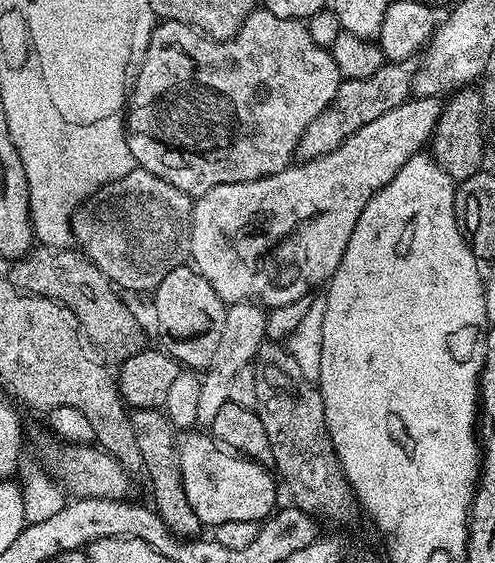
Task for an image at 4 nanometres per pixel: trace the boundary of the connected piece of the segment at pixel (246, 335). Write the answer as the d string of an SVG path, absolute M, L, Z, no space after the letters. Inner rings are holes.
M235 303L228 308L227 318L225 319L225 331L221 331L221 344L217 347L217 352L213 355L211 368L202 374L199 382L201 395L197 402L197 422L200 426L210 426L211 421L217 419L217 411L221 411L221 407L225 407L225 403L231 400L229 387L233 383L233 375L237 375L237 371L248 368L256 360L259 346L264 344L266 338L263 337L267 333L266 315L268 316L264 306L258 303Z

